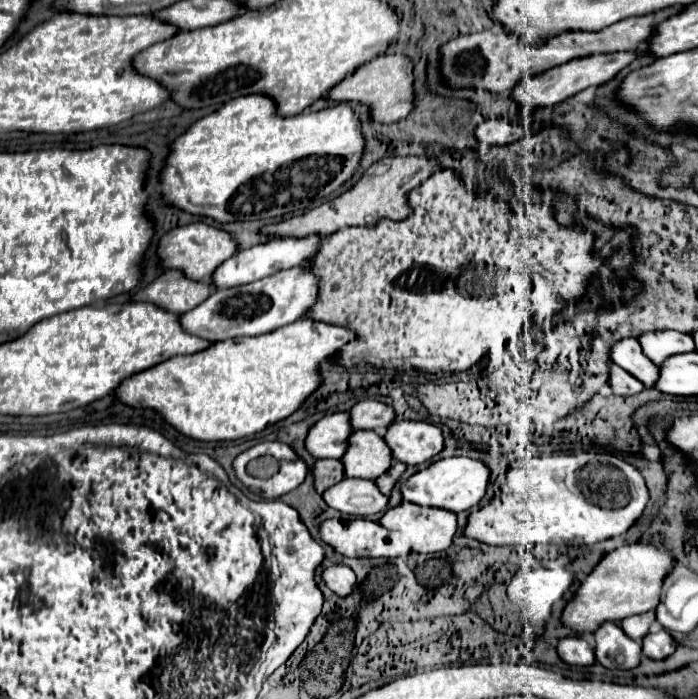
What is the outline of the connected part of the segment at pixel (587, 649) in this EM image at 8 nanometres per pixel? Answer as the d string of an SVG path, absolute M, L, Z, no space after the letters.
M570 635L558 641L558 655L570 665L592 665L596 661L594 649L580 635Z

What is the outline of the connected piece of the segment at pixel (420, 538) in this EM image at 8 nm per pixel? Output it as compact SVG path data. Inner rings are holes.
M408 501L388 509L380 523L386 529L408 533L412 539L412 549L418 553L436 553L448 549L458 531L458 521L452 511L420 507Z

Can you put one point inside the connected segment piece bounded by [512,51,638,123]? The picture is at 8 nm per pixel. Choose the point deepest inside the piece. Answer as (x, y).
(554, 85)

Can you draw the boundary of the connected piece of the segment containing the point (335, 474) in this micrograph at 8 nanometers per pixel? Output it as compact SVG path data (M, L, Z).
M318 459L314 463L314 485L318 493L324 493L340 479L346 479L340 459Z

